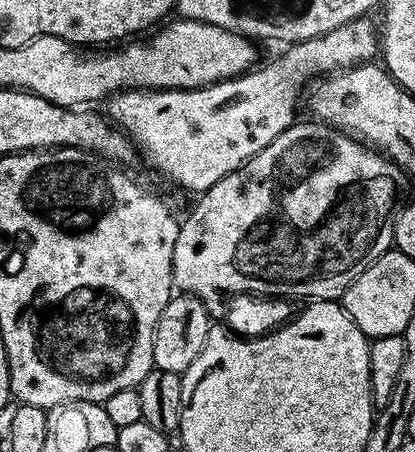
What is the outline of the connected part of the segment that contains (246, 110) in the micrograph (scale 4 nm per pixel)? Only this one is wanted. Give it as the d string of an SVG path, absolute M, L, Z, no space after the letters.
M368 16L357 17L343 27L335 27L335 31L327 31L327 35L290 44L286 48L289 50L279 54L270 65L262 69L250 68L228 81L202 85L200 89L126 89L114 93L107 101L108 120L133 142L140 156L142 153L159 172L166 173L175 184L190 189L193 195L200 195L219 183L219 179L231 175L259 155L259 151L271 147L271 143L275 143L275 139L279 139L279 135L283 135L283 131L298 120L297 100L300 97L302 100L310 82L342 69L372 62L376 53L378 56L379 33L369 20Z

